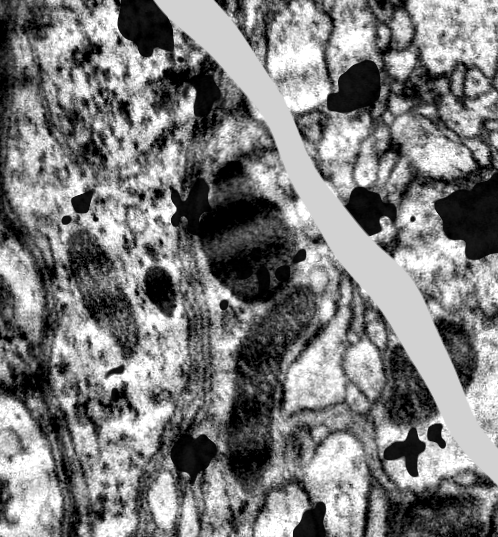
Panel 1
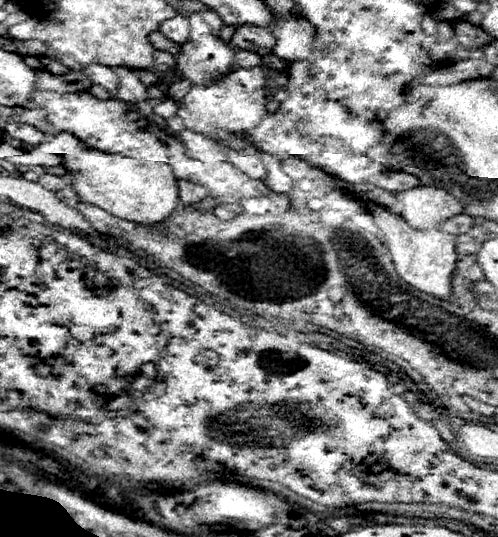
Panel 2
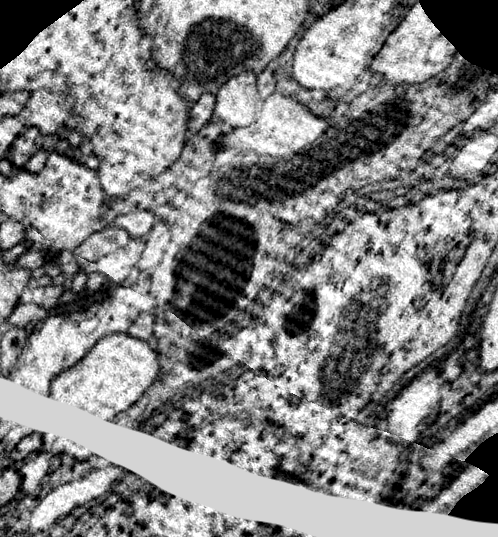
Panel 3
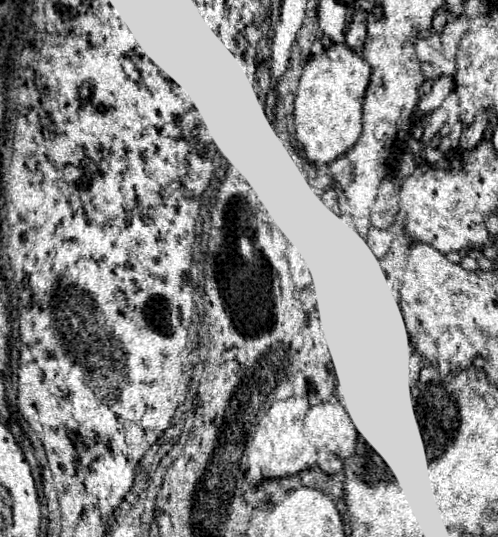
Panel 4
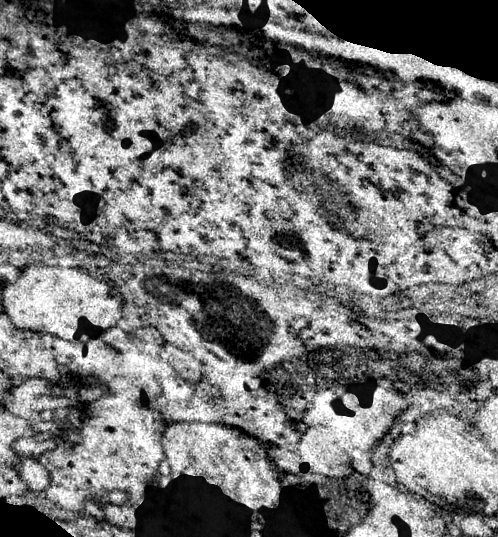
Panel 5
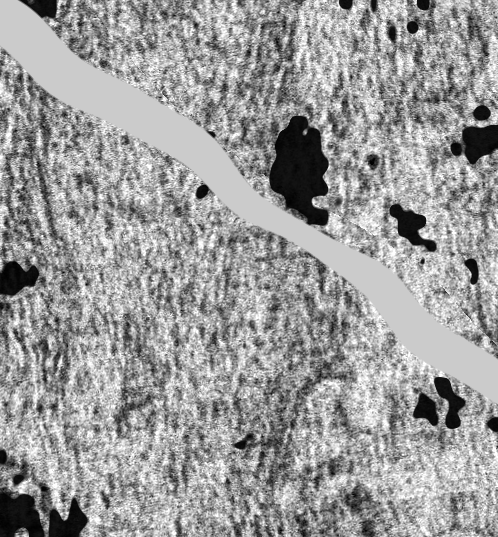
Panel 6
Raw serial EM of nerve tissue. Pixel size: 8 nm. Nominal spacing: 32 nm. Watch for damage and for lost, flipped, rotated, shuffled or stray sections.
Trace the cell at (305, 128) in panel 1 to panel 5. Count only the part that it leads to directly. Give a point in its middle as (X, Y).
(121, 341)

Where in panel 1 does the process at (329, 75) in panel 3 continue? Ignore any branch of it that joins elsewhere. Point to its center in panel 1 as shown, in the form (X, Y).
(338, 479)

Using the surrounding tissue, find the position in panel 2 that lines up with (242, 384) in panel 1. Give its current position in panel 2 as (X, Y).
(401, 323)

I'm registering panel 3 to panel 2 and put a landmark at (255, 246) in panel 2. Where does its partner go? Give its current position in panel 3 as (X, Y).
(188, 275)

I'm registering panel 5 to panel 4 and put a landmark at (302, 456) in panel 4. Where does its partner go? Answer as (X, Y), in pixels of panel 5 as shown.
(360, 436)

